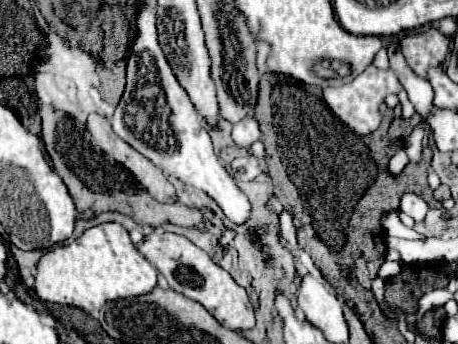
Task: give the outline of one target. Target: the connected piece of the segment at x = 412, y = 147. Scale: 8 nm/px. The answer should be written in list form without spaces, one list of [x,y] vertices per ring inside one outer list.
[[[423,116],[421,122],[411,130],[409,138],[405,140],[403,150],[407,152],[409,162],[413,162],[413,164],[419,164],[421,158],[423,158],[423,132],[425,132],[425,130],[427,130],[427,118]]]

